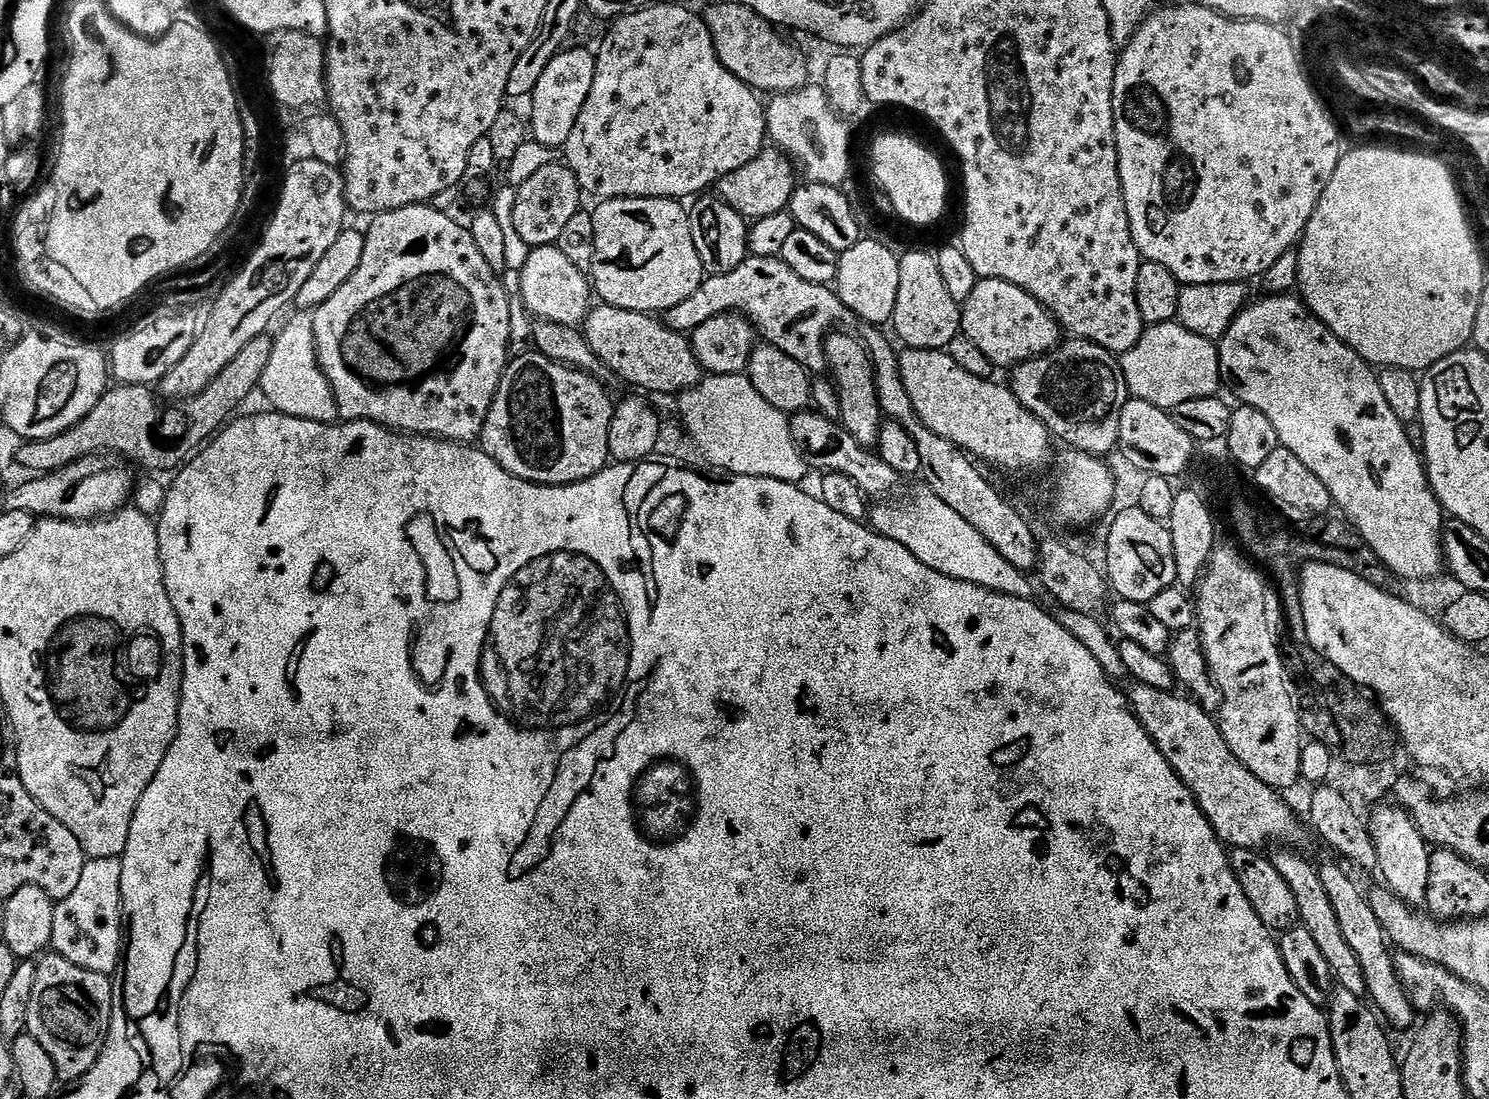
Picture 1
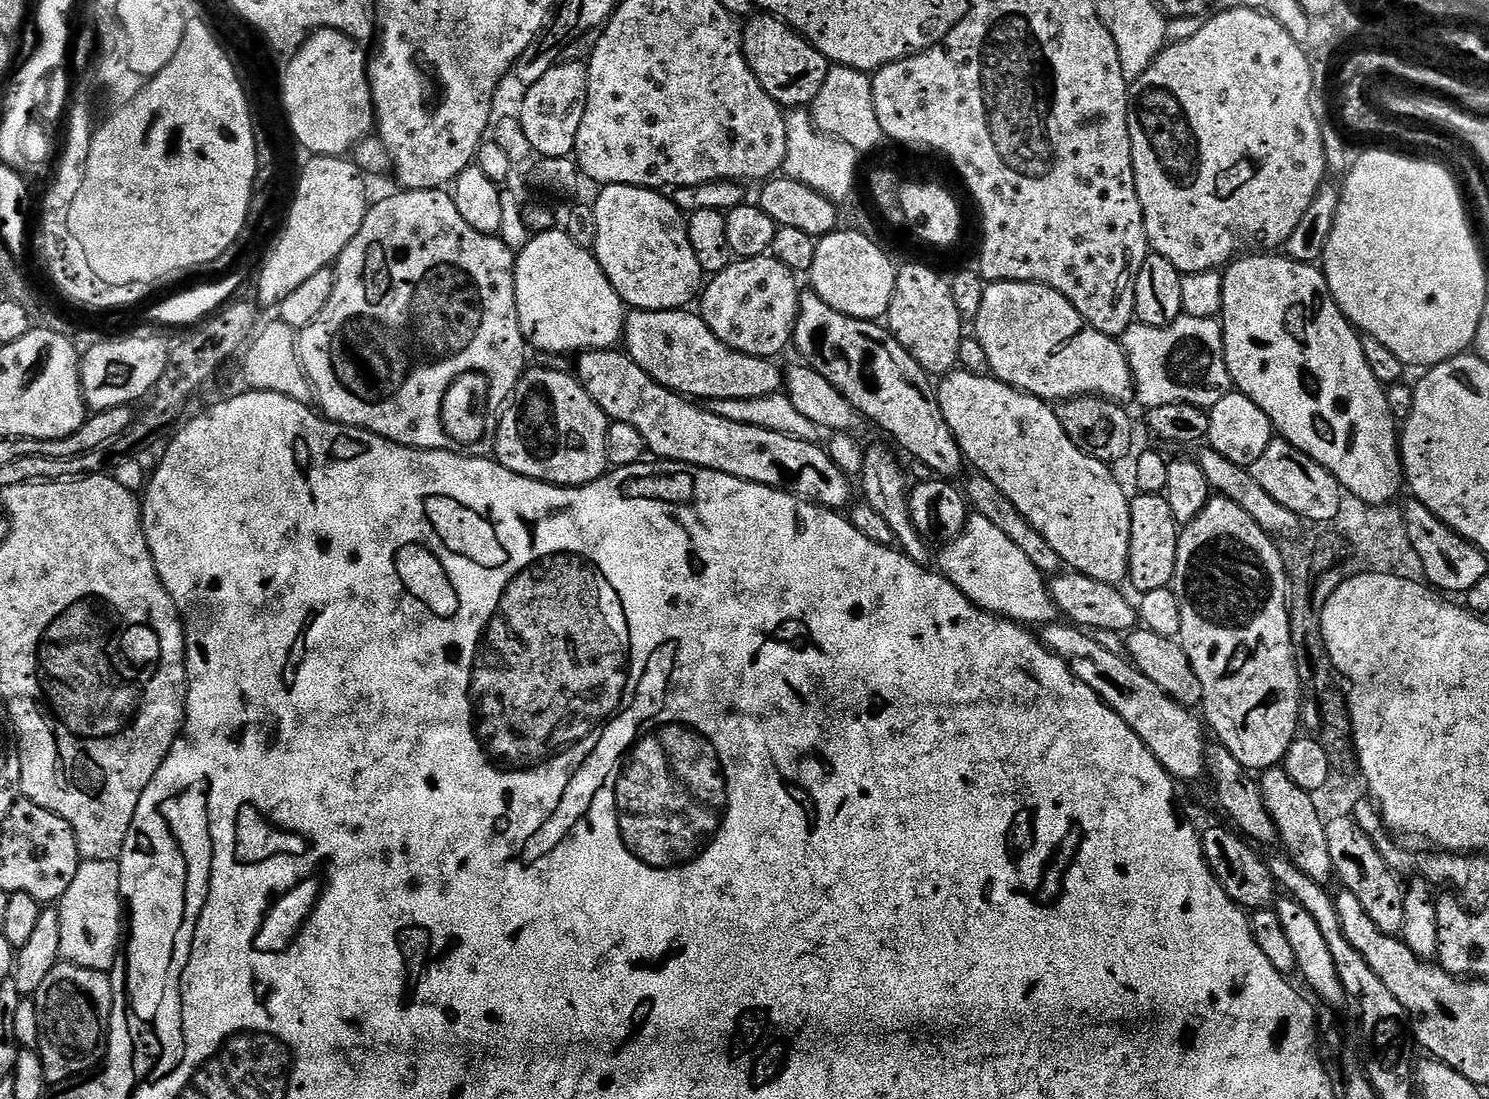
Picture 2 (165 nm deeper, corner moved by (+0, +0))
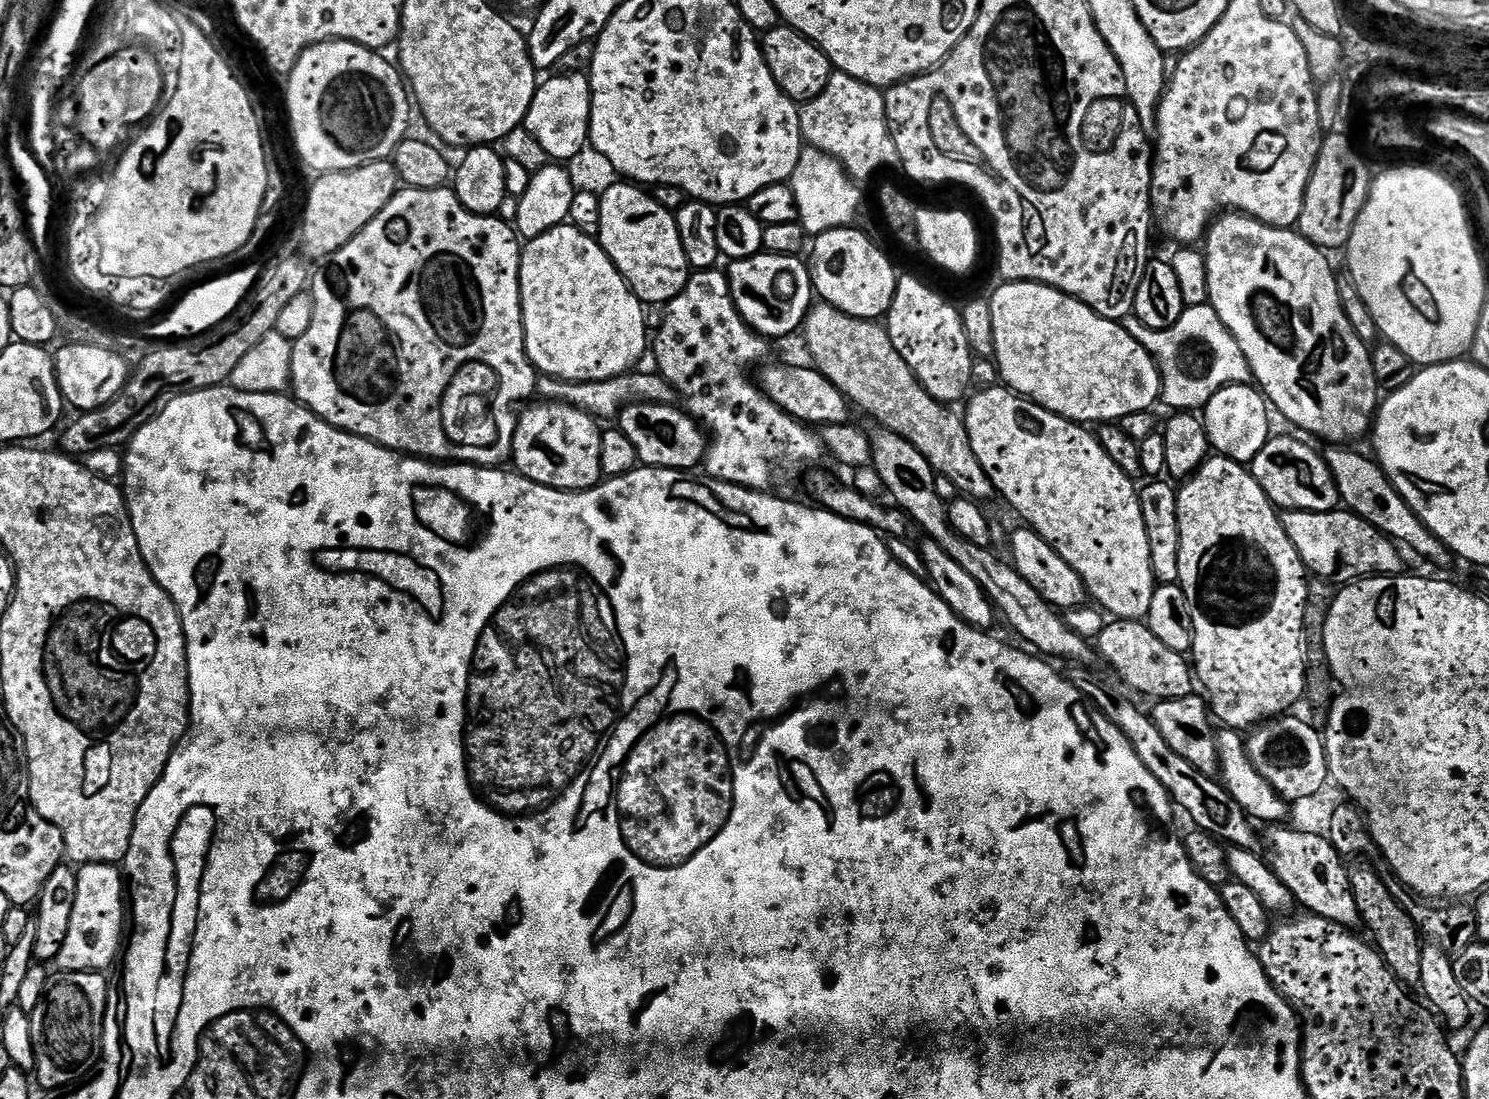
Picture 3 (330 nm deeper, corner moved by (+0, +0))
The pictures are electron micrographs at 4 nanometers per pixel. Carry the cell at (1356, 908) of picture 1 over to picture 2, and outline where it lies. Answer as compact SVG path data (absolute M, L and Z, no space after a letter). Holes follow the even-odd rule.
M1283 766L1263 769L1259 782L1266 810L1277 827L1279 843L1284 846L1283 851L1288 859L1295 862L1302 874L1314 878L1314 882L1327 885L1328 879L1331 881L1334 876L1330 862L1330 845L1326 843L1325 820L1318 816L1312 794L1302 790L1302 786L1298 786L1298 782L1290 778Z

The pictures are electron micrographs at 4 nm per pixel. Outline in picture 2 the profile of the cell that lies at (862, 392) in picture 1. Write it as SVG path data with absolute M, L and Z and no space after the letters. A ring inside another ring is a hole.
M869 443L865 447L858 483L864 487L864 496L868 499L869 506L876 511L877 518L892 531L893 538L897 540L895 543L898 545L899 551L909 556L916 564L931 565L931 560L932 563L934 560L934 552L931 552L933 549L923 534L913 526L910 518L910 506L908 505L910 483L908 484L907 478L904 477L903 466L896 461L895 454L886 445L871 445Z

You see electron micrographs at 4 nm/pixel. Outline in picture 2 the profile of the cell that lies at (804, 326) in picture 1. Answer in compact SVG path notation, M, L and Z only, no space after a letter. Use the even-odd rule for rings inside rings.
M804 290L800 293L800 312L796 315L792 338L803 363L822 374L865 421L873 420L918 463L925 464L933 477L956 478L952 476L966 468L964 454L950 426L946 426L946 418L942 418L929 373L893 338L883 323L842 314L834 310L834 306L826 306L818 293Z

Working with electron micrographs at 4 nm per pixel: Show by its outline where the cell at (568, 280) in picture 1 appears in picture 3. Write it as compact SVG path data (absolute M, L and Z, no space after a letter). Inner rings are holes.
M565 222L542 234L538 238L527 241L523 245L520 254L520 301L522 302L522 318L524 319L524 349L535 366L537 373L552 376L556 380L569 380L575 384L582 382L602 382L612 380L616 376L622 376L625 372L631 372L637 367L636 364L644 356L644 351L650 348L650 328L648 332L648 320L644 317L645 305L632 293L632 287L622 278L622 274L614 266L604 248L600 245L599 239L594 236L582 234L582 230L572 227L571 223Z

